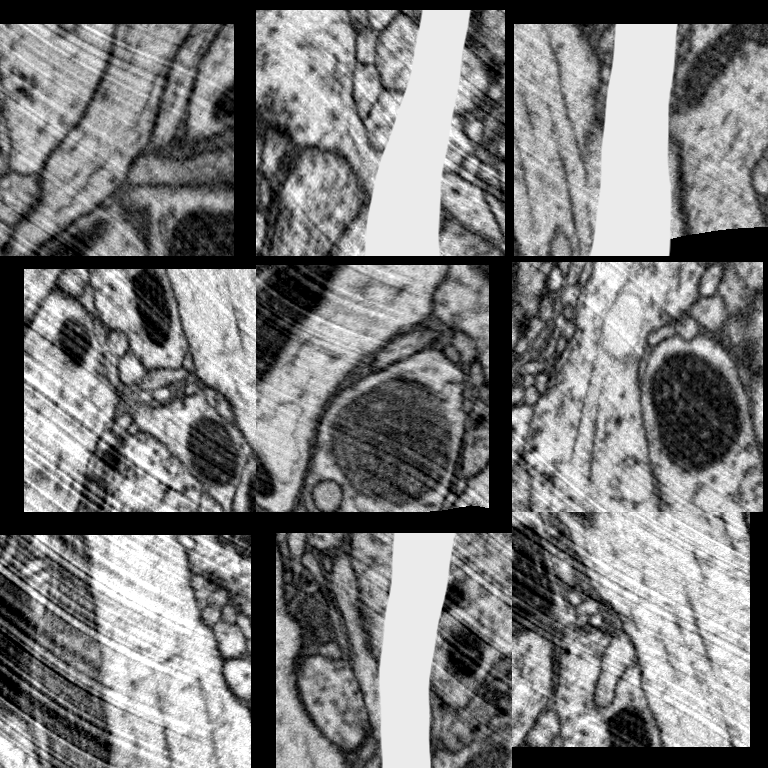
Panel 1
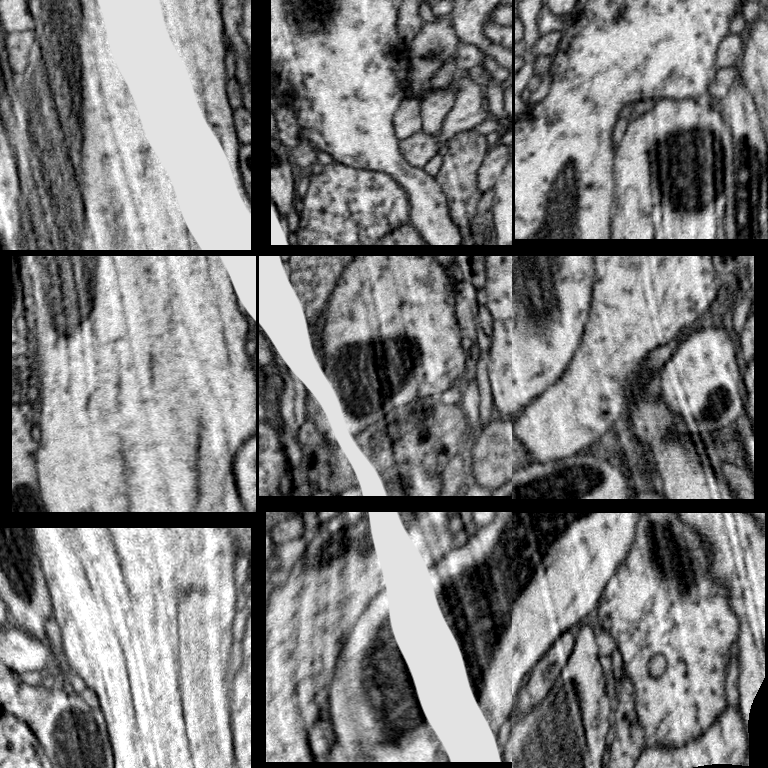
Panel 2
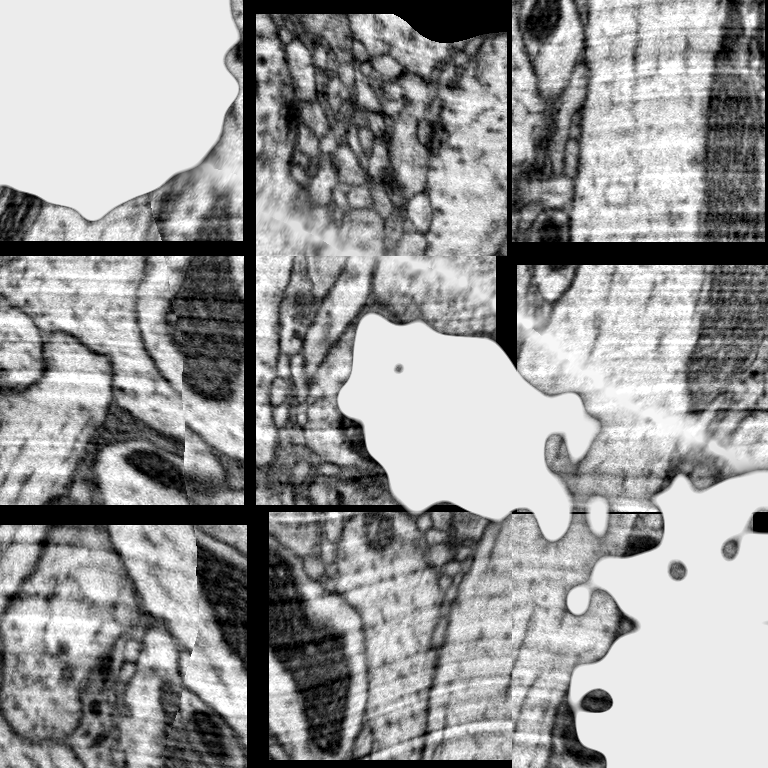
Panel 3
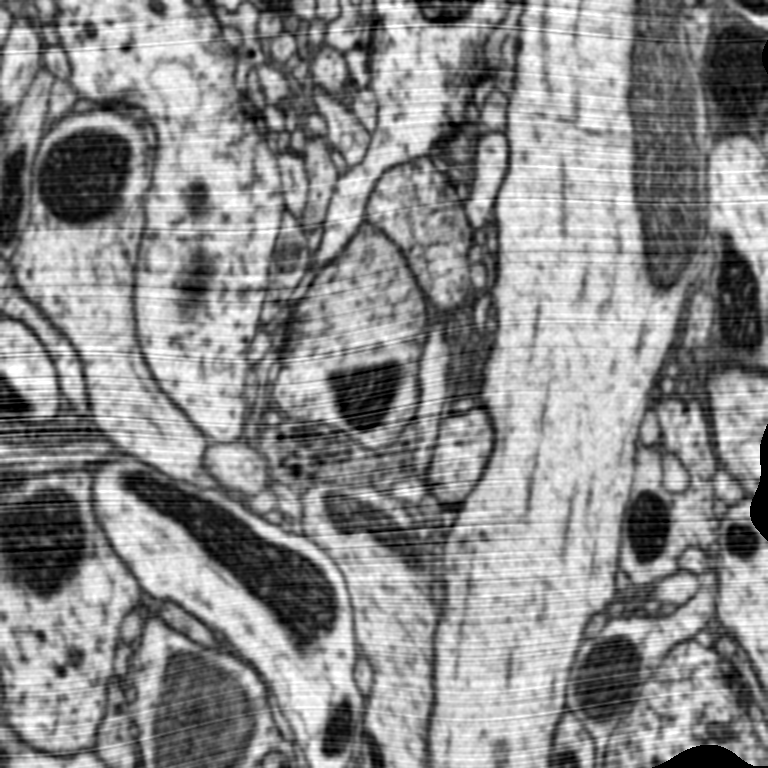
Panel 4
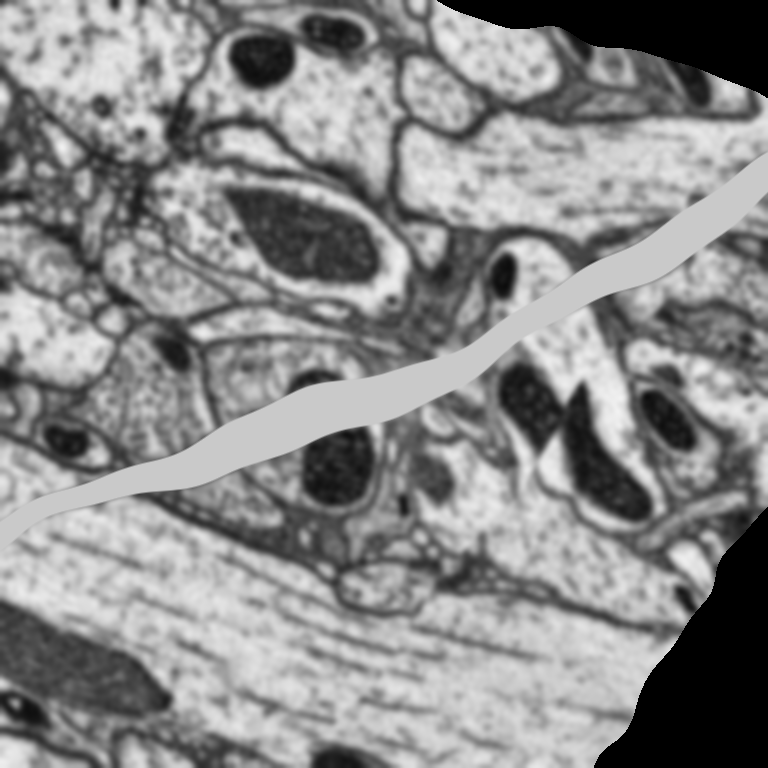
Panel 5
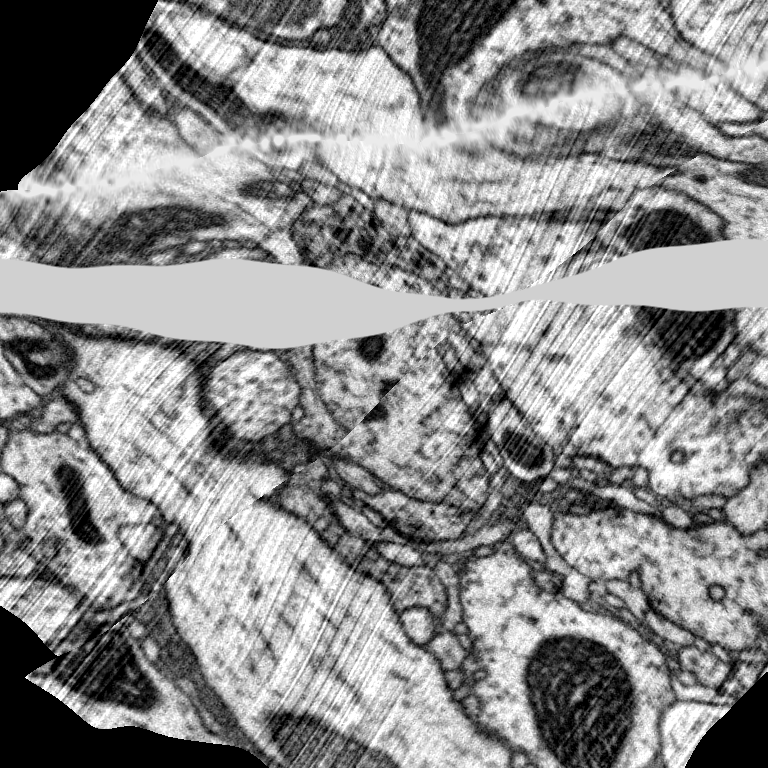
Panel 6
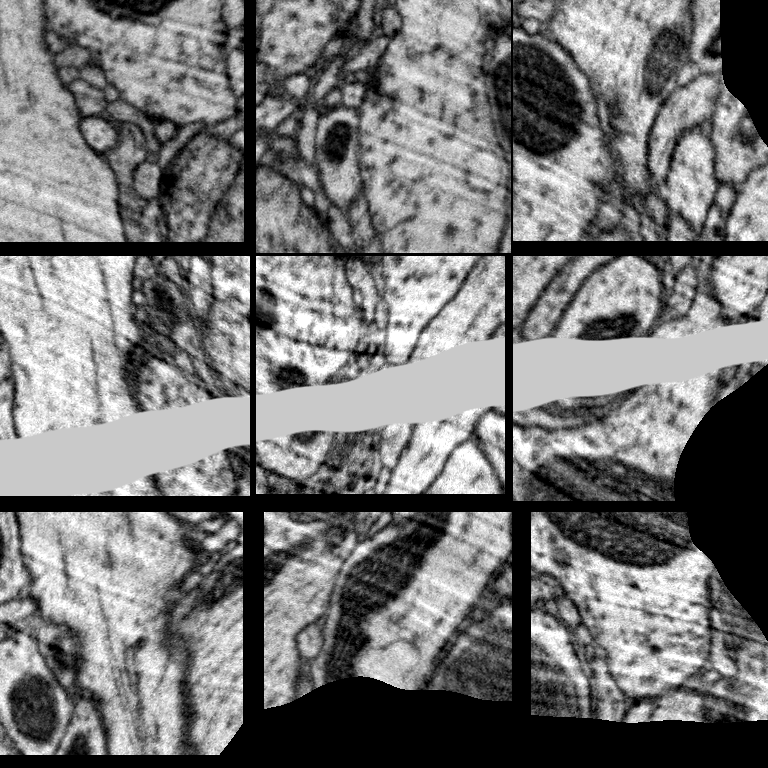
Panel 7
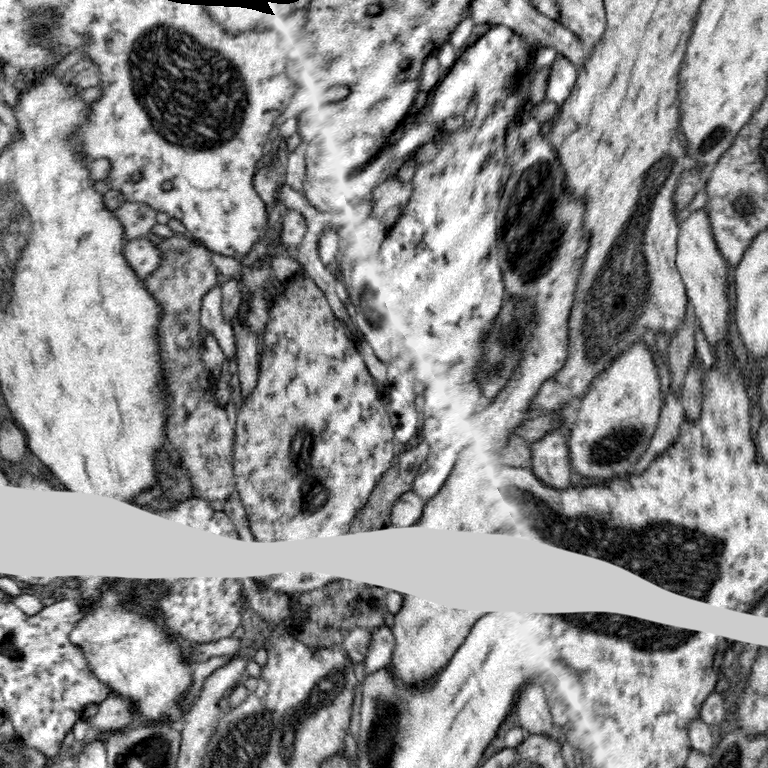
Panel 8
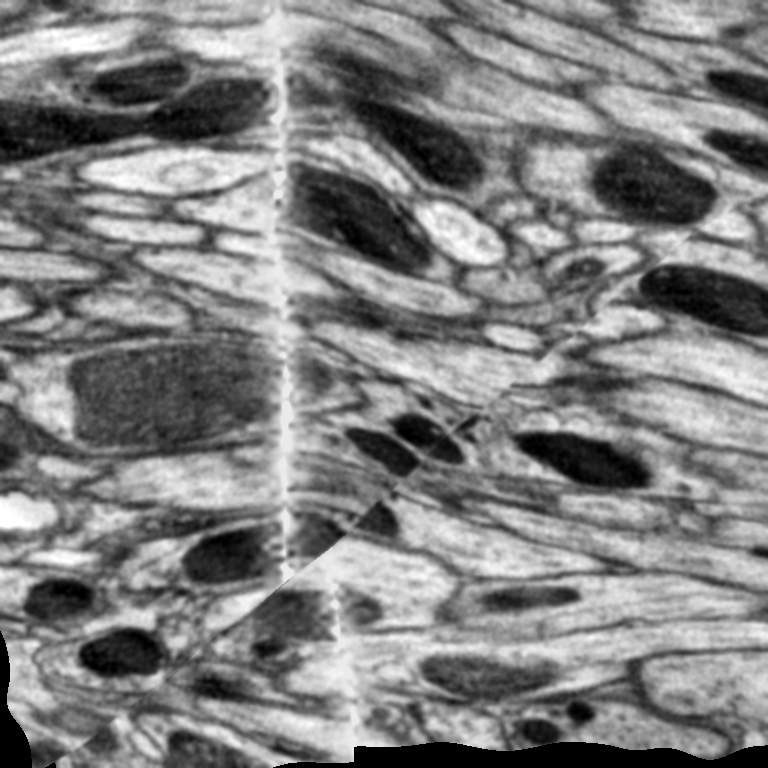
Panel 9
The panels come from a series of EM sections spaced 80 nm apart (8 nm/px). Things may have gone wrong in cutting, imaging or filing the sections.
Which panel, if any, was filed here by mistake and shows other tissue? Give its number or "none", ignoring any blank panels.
9

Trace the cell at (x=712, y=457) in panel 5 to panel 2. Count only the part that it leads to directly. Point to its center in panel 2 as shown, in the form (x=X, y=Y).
(x=542, y=677)

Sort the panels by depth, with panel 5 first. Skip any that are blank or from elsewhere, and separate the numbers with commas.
5, 3, 2, 4, 1, 7, 6, 8

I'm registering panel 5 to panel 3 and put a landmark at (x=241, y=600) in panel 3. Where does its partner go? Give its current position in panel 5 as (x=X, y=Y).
(x=518, y=396)

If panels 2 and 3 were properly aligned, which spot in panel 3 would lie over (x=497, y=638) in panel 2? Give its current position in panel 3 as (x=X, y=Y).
(x=297, y=679)

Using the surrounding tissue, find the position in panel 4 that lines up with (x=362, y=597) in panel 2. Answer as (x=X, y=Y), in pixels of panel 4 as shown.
(x=336, y=557)

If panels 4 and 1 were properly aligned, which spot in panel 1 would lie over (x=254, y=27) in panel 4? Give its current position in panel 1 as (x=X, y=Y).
(x=562, y=278)

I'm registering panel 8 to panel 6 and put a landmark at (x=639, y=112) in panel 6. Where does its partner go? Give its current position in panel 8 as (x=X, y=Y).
(x=643, y=313)

